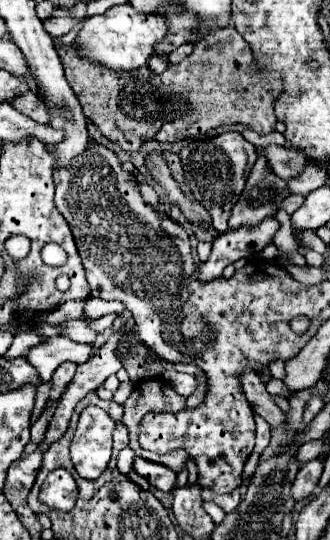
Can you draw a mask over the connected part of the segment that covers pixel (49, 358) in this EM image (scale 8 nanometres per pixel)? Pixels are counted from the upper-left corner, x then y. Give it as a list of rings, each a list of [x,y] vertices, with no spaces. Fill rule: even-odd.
[[[50,337],[48,343],[40,343],[26,355],[26,359],[38,369],[42,381],[50,381],[56,367],[64,361],[74,361],[80,365],[91,357],[91,344],[76,343],[68,337]]]

